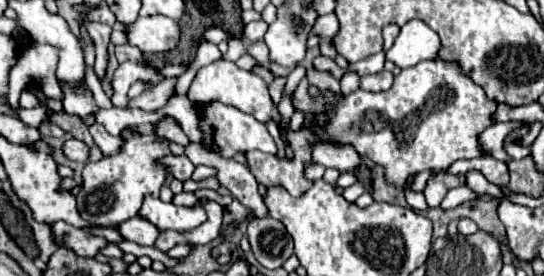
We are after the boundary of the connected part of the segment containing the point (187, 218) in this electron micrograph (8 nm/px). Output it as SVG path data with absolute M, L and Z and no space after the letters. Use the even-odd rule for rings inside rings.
M146 197L140 211L140 217L148 219L152 225L156 225L160 231L172 229L172 231L188 231L198 227L206 221L204 207L176 207L174 203L164 203L154 197Z

